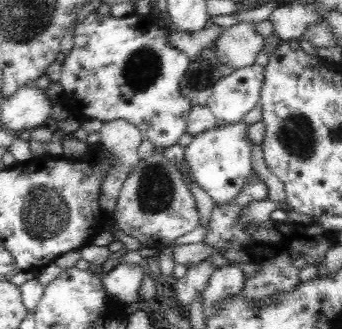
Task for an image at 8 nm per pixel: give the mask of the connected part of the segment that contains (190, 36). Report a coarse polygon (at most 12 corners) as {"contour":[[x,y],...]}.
{"contour":[[213,25],[193,33],[169,32],[168,43],[191,62],[224,31]]}

